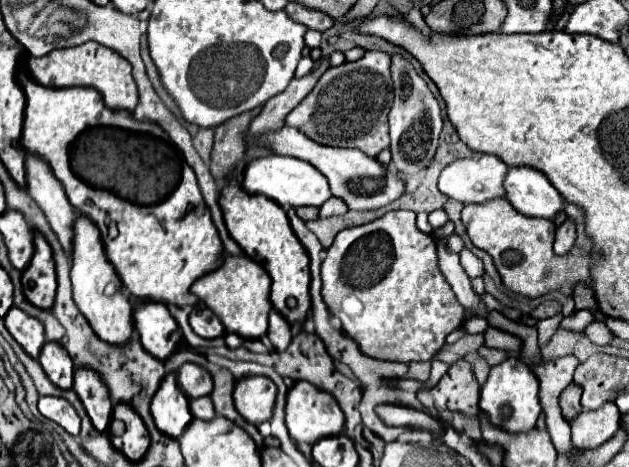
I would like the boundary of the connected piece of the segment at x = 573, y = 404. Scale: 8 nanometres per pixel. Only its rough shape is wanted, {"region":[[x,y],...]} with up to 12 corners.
{"region":[[571,382],[559,396],[565,420],[575,418],[583,388]]}

